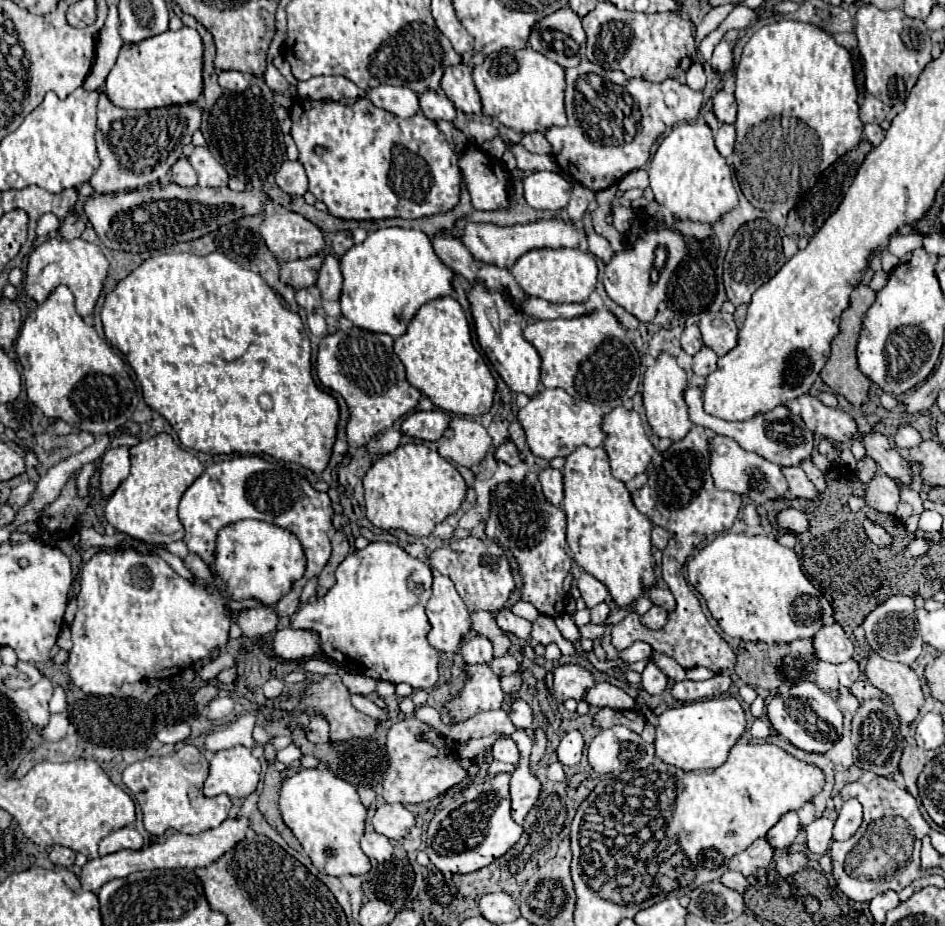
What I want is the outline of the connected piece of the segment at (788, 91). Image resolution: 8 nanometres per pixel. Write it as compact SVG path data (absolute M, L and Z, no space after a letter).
M779 20L759 28L745 44L737 64L737 142L733 168L745 198L759 210L777 208L783 216L795 206L801 192L809 190L819 174L839 156L861 142L863 122L859 120L857 88L851 54L831 34L809 22Z

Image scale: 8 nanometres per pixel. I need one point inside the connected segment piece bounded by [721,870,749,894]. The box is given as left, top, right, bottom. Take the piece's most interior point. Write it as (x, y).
(734, 880)

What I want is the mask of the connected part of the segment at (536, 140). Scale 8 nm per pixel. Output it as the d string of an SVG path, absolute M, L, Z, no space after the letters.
M533 132L533 134L525 134L519 144L523 144L525 148L529 148L529 152L535 154L551 154L551 144L547 142L543 132Z

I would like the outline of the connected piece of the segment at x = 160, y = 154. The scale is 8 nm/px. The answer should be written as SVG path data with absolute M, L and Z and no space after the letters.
M101 94L97 112L97 134L95 134L101 166L91 176L89 184L97 194L135 190L151 184L153 180L161 178L167 172L169 154L173 152L175 162L181 156L181 148L191 142L191 134L199 126L201 126L201 112L197 104L169 106L155 110L125 110L113 106L111 100L105 94Z

